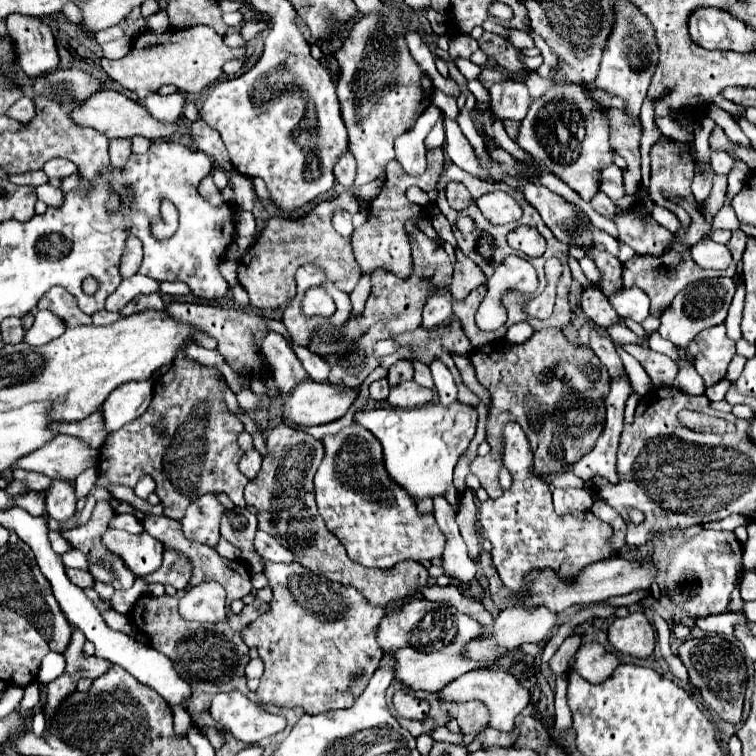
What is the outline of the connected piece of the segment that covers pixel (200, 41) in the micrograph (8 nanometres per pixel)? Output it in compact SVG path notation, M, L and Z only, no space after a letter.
M195 25L181 31L167 29L165 33L145 31L135 37L131 51L123 59L103 59L103 69L111 79L145 99L147 93L157 91L161 85L175 85L179 93L201 93L223 75L223 63L235 57L245 57L245 49L225 45L225 37L213 27Z

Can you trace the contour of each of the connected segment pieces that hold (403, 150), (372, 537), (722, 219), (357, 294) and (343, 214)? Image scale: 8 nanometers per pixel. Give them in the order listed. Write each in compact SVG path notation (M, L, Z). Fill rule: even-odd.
M435 105L427 107L423 115L417 119L415 127L395 139L395 151L397 151L397 161L403 165L403 169L409 175L419 175L425 171L425 137L431 131L439 117L439 109Z
M353 423L349 427L343 427L335 435L327 435L323 439L323 445L325 445L325 459L315 473L317 507L319 507L321 517L325 519L327 529L347 549L351 561L355 561L363 567L391 569L393 565L407 561L407 559L421 561L421 559L433 559L433 557L443 555L445 539L435 523L435 517L431 513L421 515L417 511L415 499L389 477L389 473L383 465L383 447L371 431Z
M725 201L723 207L719 209L719 213L713 217L711 229L703 238L710 239L711 234L718 229L729 229L729 231L735 233L735 231L741 231L739 227L741 227L741 223L739 223L739 219L737 219L733 207L731 207L731 201Z
M363 275L357 283L357 287L353 289L353 293L349 295L351 297L351 317L355 315L361 315L363 307L365 307L365 301L367 301L367 295L371 291L371 283L369 283L369 275Z
M335 211L335 217L333 217L333 227L339 235L343 237L351 237L353 233L353 225L351 225L351 215L347 211Z

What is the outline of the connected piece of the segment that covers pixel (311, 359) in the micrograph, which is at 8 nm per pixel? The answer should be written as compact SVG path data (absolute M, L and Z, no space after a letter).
M293 345L293 351L297 353L299 361L303 363L305 371L309 373L311 379L315 379L315 381L327 381L329 371L331 371L331 365L327 363L325 357L317 355L317 353L311 353L311 351L305 349L305 347L295 347L295 345Z

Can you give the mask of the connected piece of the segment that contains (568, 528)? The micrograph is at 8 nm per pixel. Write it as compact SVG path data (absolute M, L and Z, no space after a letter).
M511 421L503 431L503 465L513 475L513 483L499 499L487 499L479 505L479 533L493 545L493 561L501 581L519 593L525 587L525 575L531 569L555 569L561 577L571 579L583 567L603 557L617 555L609 547L613 529L609 523L597 519L591 511L575 511L569 515L557 515L547 481L533 471L531 443L519 423Z

